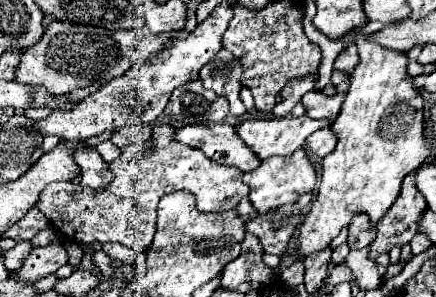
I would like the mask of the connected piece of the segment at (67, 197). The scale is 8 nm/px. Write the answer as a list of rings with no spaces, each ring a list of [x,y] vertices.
[[[157,125],[149,143],[123,147],[121,157],[109,165],[115,179],[101,193],[71,181],[51,183],[43,189],[37,201],[37,209],[41,209],[41,213],[53,223],[57,231],[83,245],[85,255],[81,261],[81,269],[93,267],[89,263],[89,245],[93,241],[119,241],[121,245],[131,247],[135,251],[147,249],[155,235],[157,203],[165,193],[177,189],[191,191],[197,197],[197,209],[203,213],[235,209],[239,201],[249,195],[249,189],[243,183],[239,169],[227,165],[223,167],[205,157],[199,149],[191,149],[175,141],[175,131],[177,129],[171,125]]]

